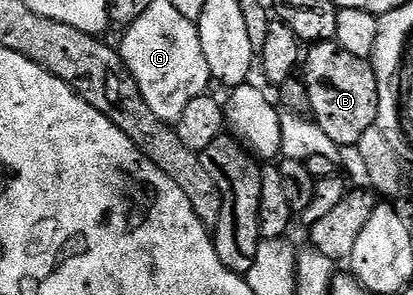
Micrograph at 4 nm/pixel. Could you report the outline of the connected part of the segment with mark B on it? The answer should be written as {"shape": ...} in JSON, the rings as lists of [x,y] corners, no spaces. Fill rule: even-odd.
{"shape":[[[336,40],[310,44],[303,57],[303,80],[311,99],[312,120],[337,146],[357,145],[363,139],[363,131],[376,126],[379,87],[372,64],[366,58],[343,51]]]}

